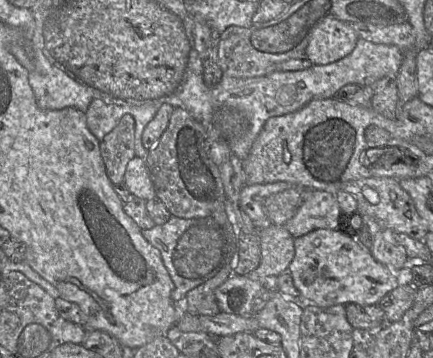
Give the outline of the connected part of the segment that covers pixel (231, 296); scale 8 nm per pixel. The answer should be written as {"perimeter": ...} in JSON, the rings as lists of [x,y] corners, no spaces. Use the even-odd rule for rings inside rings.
{"perimeter":[[[233,274],[215,290],[220,312],[238,316],[253,315],[252,301],[263,289],[266,289],[264,281]]]}

